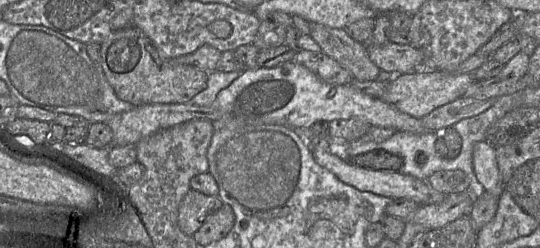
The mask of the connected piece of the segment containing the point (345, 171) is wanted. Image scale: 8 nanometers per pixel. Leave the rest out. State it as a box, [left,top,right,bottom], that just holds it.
[312,149,446,205]

